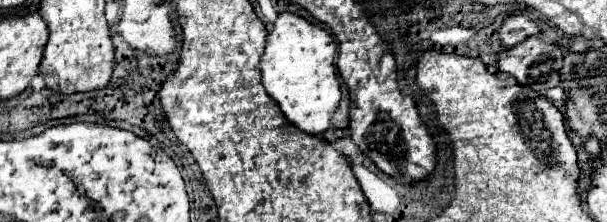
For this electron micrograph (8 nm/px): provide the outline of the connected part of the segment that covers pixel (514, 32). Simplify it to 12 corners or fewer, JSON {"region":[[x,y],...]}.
{"region":[[507,16],[499,26],[501,46],[511,48],[539,32],[527,16]]}

